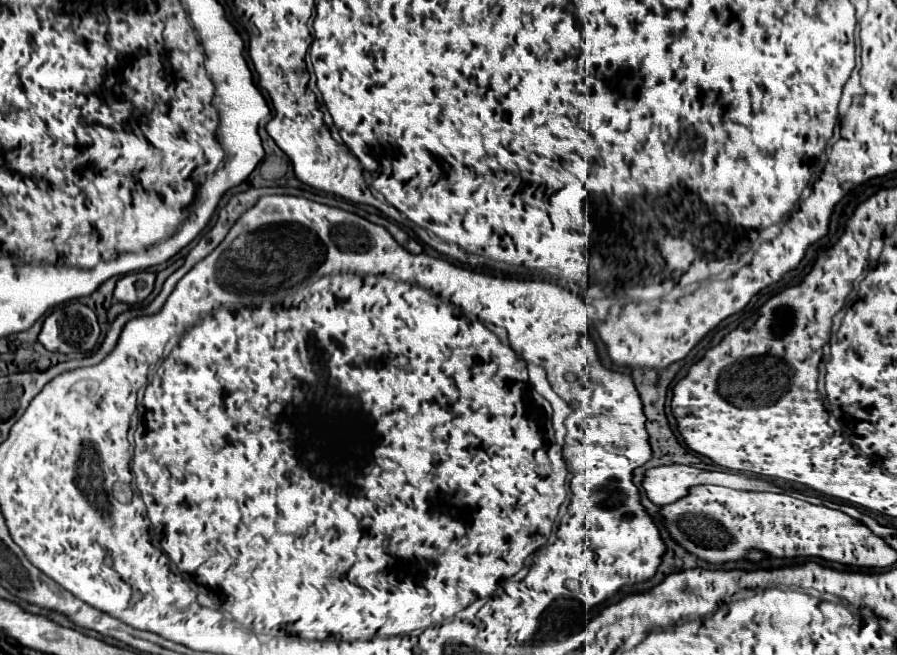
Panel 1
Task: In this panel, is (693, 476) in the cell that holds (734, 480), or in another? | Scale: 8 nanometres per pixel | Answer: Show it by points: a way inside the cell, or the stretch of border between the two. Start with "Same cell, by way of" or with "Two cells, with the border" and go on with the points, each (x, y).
Same cell, by way of (701, 478)

